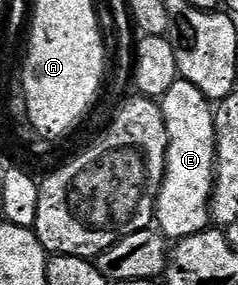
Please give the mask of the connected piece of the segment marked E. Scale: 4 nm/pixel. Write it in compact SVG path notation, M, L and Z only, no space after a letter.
M178 78L159 100L163 110L163 118L167 126L167 166L165 181L161 184L161 194L157 199L156 227L166 241L176 242L183 238L191 238L191 234L204 232L211 224L211 201L213 198L213 181L217 175L217 127L213 121L214 105L191 82Z

